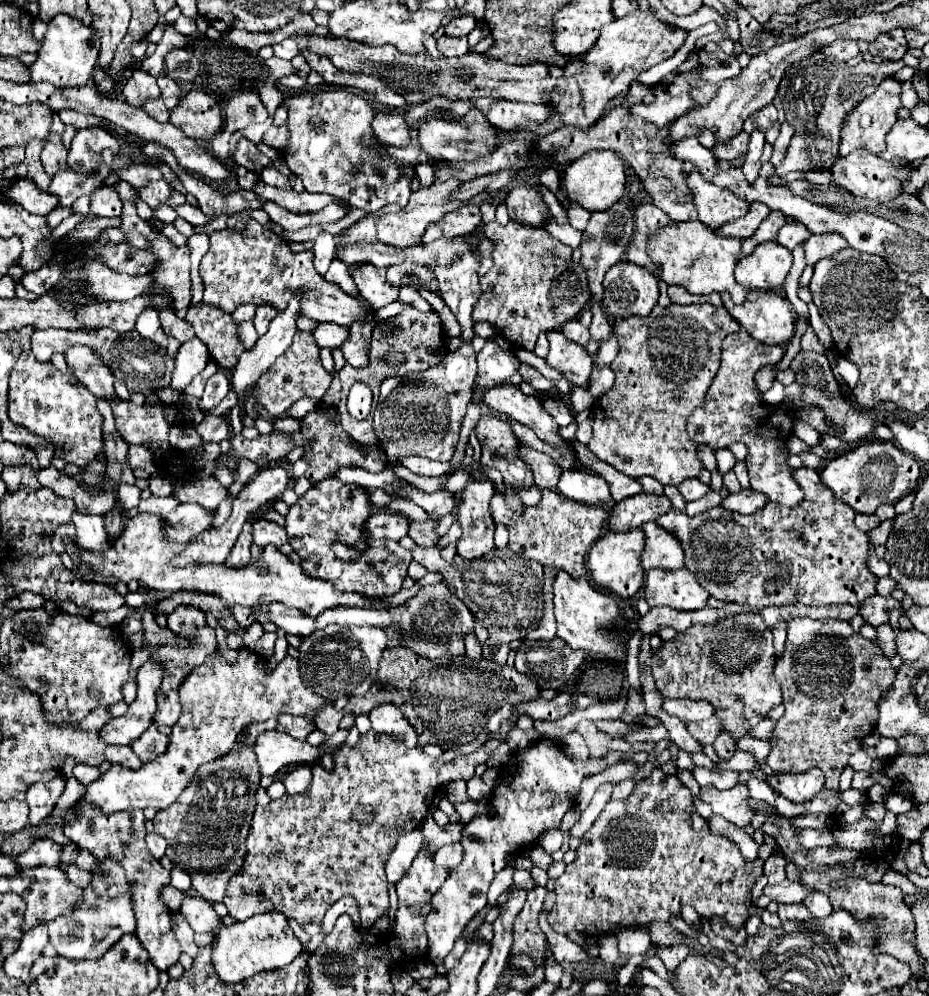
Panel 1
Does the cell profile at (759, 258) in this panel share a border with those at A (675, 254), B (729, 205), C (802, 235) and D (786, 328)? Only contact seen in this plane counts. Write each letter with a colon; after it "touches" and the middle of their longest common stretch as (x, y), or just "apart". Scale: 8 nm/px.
A: touches (736, 279)
B: apart
C: touches (784, 245)
D: touches (764, 289)

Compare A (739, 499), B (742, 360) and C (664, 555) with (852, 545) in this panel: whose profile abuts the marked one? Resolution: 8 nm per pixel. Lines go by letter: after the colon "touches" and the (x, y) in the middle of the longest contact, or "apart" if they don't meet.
A: touches (742, 513)
B: touches (798, 488)
C: touches (676, 538)

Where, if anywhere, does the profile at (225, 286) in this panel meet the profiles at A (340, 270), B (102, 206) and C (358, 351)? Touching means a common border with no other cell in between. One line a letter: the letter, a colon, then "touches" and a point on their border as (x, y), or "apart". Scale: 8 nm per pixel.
A: touches (336, 284)
B: apart
C: touches (357, 320)

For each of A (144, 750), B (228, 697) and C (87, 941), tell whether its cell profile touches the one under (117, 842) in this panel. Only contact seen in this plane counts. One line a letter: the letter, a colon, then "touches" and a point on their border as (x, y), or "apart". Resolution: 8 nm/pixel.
A: apart
B: touches (108, 814)
C: touches (129, 885)

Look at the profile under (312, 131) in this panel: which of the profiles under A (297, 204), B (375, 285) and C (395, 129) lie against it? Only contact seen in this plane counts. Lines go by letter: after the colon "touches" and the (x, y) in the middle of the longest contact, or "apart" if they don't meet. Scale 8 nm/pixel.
A: touches (329, 193)
B: apart
C: touches (374, 131)

